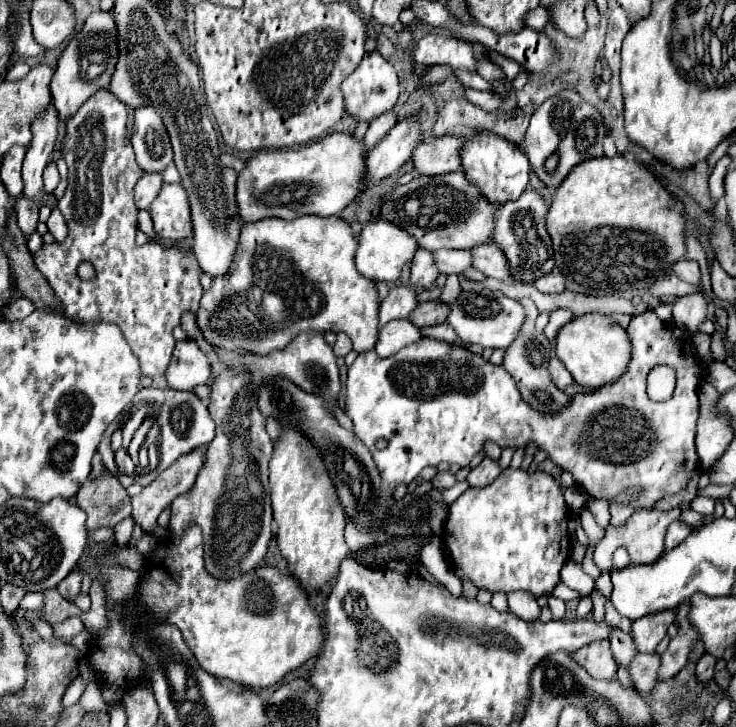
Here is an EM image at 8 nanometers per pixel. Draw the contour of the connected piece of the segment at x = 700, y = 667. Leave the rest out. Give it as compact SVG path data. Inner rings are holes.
M705 653L697 662L696 679L702 683L708 683L714 674L715 665L716 659L712 655Z

